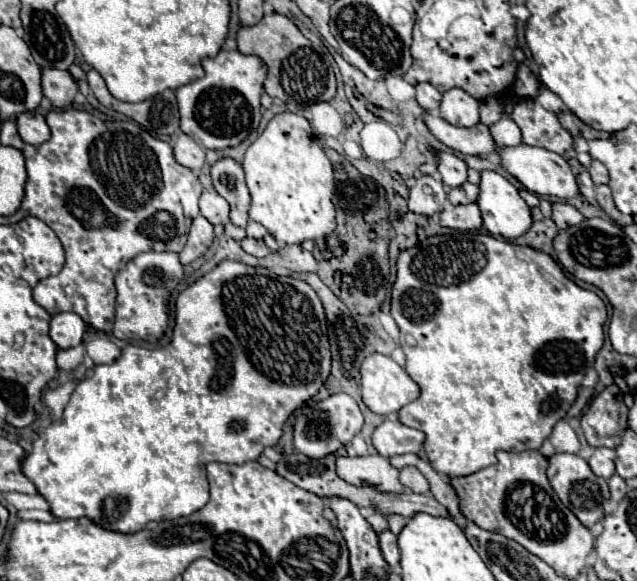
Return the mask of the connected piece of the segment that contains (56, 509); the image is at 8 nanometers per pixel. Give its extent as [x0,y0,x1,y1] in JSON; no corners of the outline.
[22,260,330,534]

